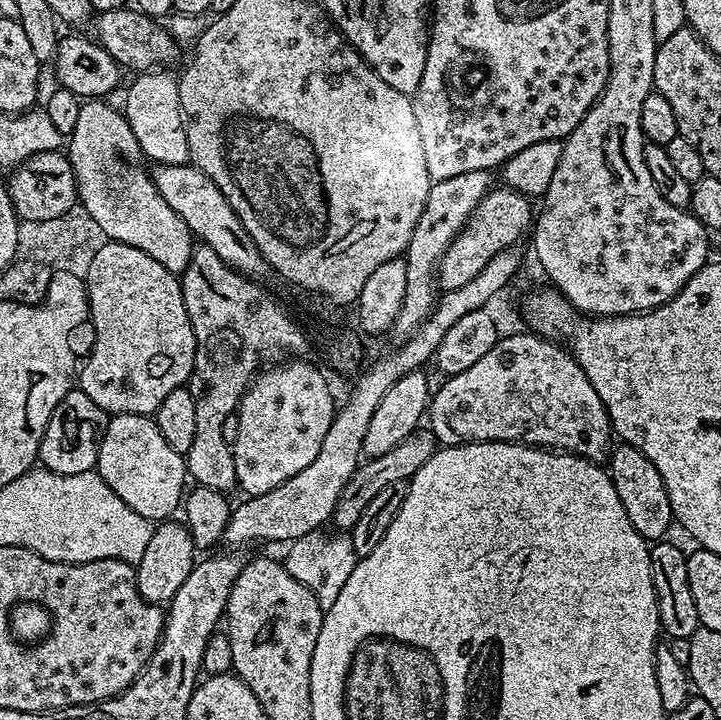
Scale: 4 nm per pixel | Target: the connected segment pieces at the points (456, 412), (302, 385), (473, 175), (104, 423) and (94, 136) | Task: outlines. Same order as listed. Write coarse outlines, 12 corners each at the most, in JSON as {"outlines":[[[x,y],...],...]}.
{"outlines":[[[501,335],[435,389],[441,445],[506,440],[607,461],[572,353]],[[304,358],[265,367],[231,441],[239,491],[314,462],[338,404]],[[488,172],[433,183],[410,234],[392,336],[436,307],[440,260],[490,190]],[[82,391],[54,406],[39,463],[95,469],[109,413]],[[85,101],[68,138],[77,199],[109,241],[177,276],[193,234],[128,120]]]}

